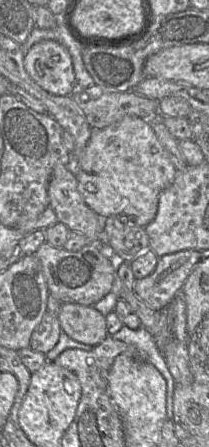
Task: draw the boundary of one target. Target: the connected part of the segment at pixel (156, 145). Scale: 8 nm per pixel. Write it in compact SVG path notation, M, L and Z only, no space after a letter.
M126 116L104 129L92 128L84 152L73 161L72 172L84 202L100 217L122 216L140 227L155 218L159 196L176 176L176 169L149 122L135 116Z

